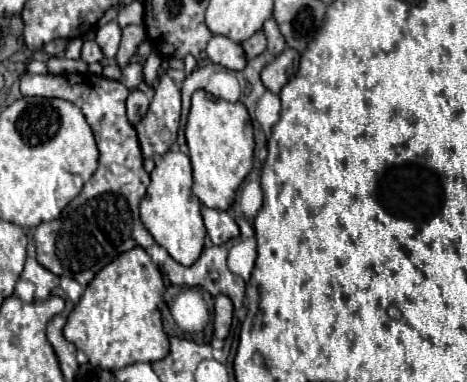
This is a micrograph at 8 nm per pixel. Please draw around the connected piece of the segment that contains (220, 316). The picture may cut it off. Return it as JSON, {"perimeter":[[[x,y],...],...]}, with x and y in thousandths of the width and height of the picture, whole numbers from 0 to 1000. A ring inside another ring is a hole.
{"perimeter":[[[467,772],[458,788],[458,877],[480,887],[497,851],[497,788],[484,772]]]}

